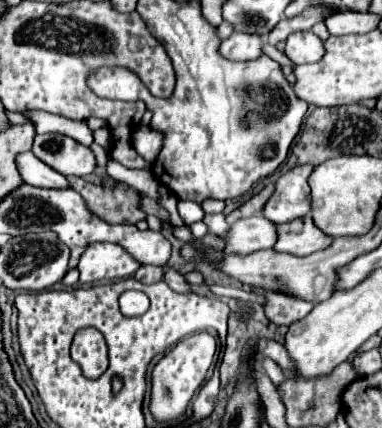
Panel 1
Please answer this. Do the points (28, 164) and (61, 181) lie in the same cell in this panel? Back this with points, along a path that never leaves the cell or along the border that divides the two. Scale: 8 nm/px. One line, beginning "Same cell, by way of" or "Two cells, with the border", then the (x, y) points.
Same cell, by way of (45, 172)

